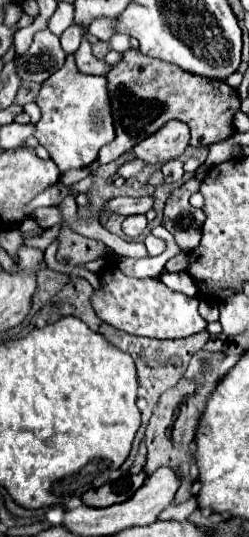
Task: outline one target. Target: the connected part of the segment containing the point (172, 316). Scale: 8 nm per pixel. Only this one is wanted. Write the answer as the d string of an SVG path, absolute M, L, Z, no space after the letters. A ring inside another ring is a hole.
M110 262L102 272L104 294L94 294L92 304L96 314L110 326L134 336L174 340L188 338L206 328L206 320L198 314L198 300L186 294L174 292L158 278L130 278L118 272L116 262Z

